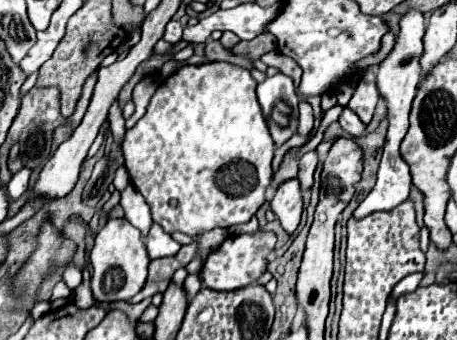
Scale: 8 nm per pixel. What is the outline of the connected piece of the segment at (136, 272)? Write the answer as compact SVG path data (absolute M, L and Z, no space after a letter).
M111 218L96 235L96 243L90 251L90 261L94 267L92 273L92 295L100 303L126 301L134 297L146 283L148 275L148 255L142 241L142 235L125 218Z

